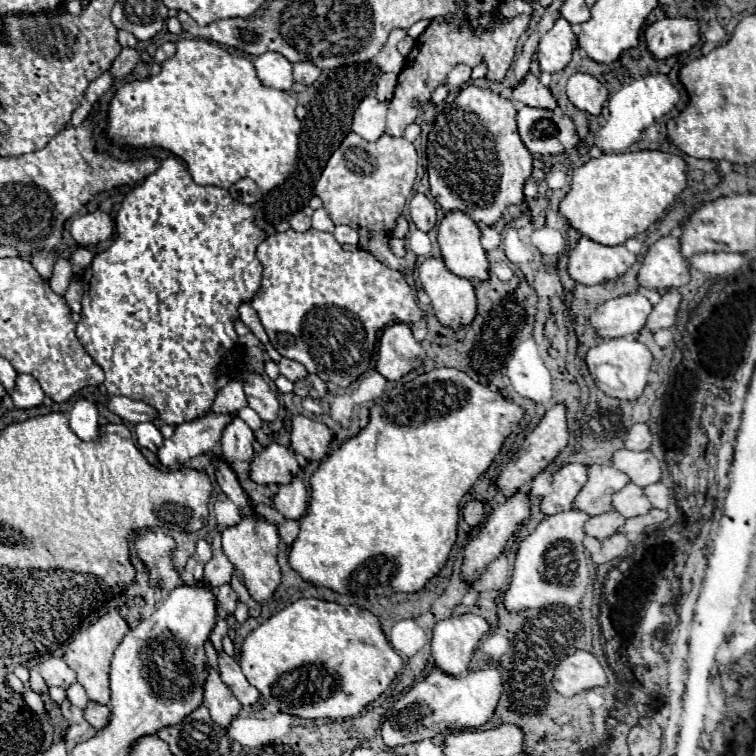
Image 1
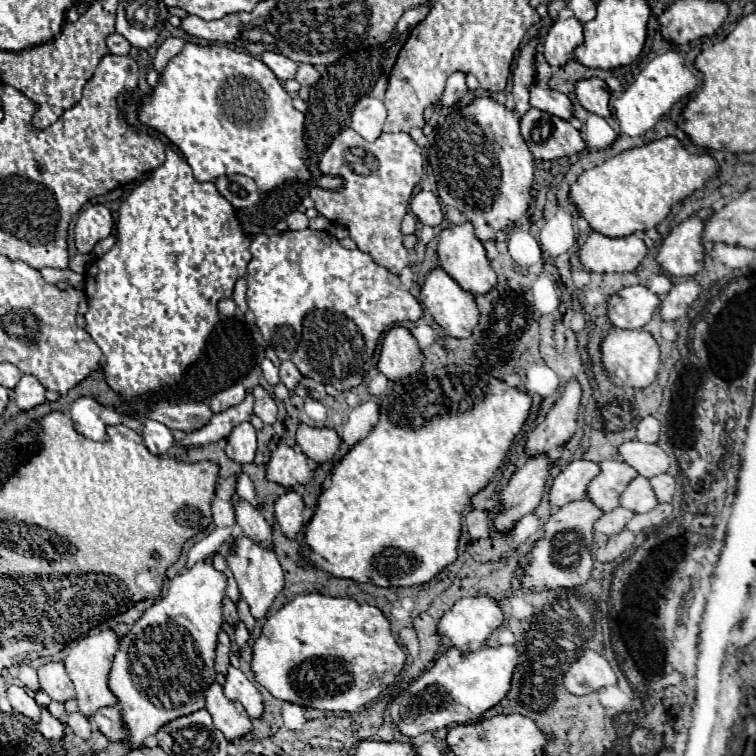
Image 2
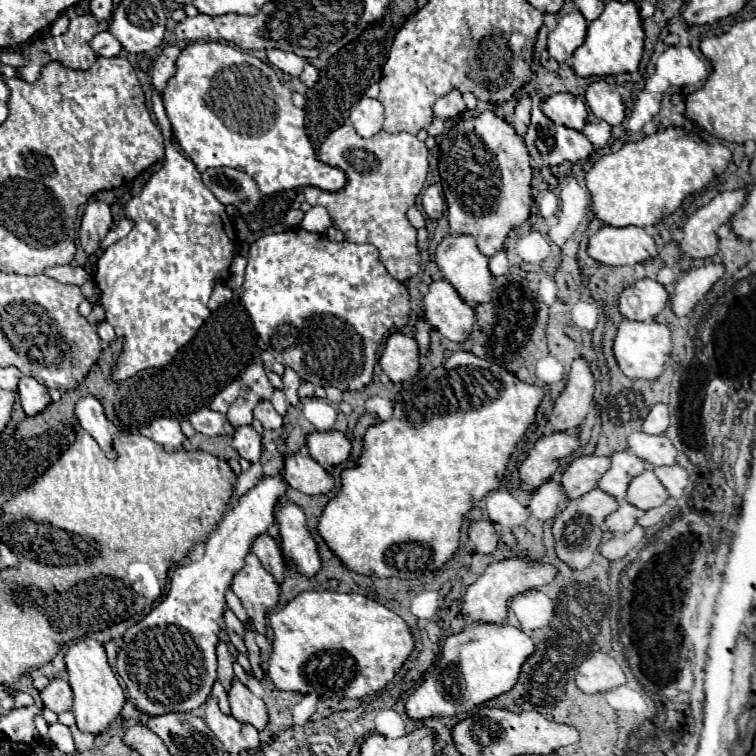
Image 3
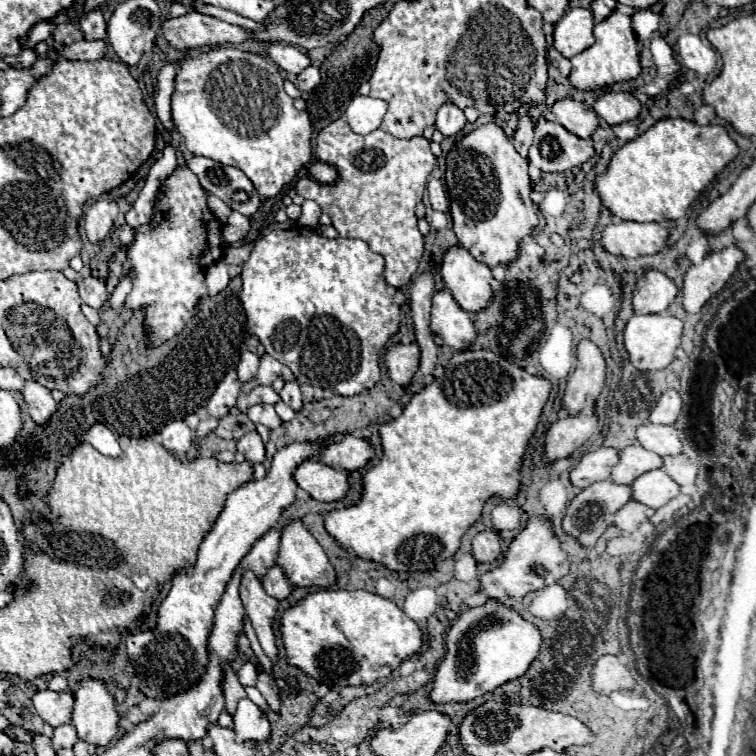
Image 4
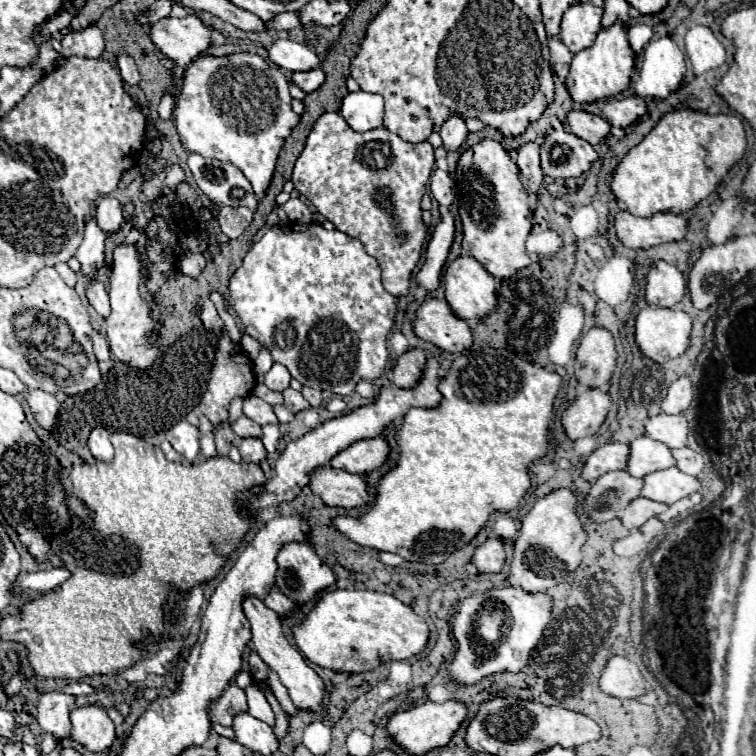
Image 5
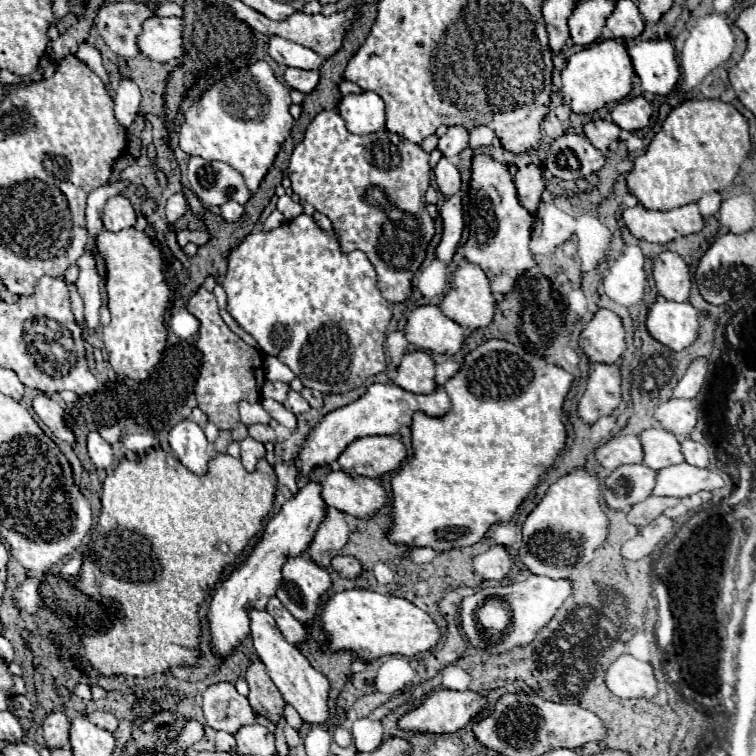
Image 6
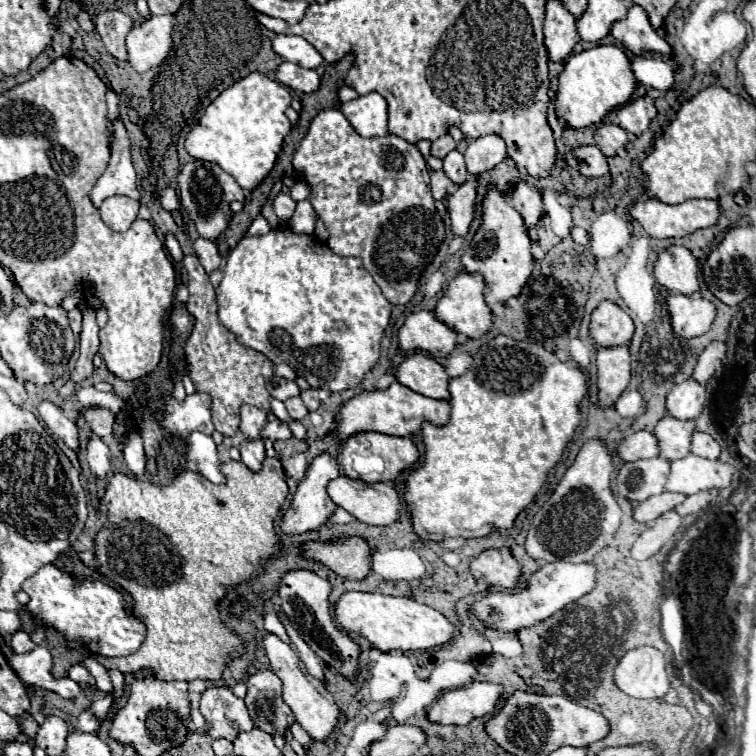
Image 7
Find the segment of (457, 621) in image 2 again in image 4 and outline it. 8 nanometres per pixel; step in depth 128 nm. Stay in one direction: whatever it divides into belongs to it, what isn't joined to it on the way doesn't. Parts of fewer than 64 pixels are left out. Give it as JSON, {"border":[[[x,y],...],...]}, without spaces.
{"border":[[[530,518],[528,526],[510,542],[504,562],[480,578],[480,594],[498,600],[504,606],[518,606],[528,592],[558,582],[568,574],[568,556],[560,550],[560,542],[546,518]]]}

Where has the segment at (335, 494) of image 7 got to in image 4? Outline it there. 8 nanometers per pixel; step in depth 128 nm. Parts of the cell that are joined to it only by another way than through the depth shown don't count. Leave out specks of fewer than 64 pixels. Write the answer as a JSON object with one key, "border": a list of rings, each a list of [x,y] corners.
{"border":[[[304,460],[300,466],[296,466],[294,482],[320,502],[336,502],[350,488],[344,472],[312,460]]]}

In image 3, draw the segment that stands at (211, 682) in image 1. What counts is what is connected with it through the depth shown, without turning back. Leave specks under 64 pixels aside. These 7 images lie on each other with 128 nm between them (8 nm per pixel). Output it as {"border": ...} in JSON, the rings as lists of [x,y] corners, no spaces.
{"border":[[[210,696],[204,704],[204,720],[214,736],[224,744],[228,754],[238,754],[242,750],[250,750],[258,746],[258,730],[250,724],[238,722],[234,716],[224,714],[218,708],[218,698]]]}

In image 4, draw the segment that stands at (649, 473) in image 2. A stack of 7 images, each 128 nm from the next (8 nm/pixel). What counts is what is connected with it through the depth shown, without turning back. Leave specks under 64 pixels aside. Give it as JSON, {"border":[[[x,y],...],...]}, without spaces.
{"border":[[[644,424],[636,430],[636,440],[642,448],[656,452],[658,456],[678,456],[682,452],[682,444],[674,426],[654,426]]]}

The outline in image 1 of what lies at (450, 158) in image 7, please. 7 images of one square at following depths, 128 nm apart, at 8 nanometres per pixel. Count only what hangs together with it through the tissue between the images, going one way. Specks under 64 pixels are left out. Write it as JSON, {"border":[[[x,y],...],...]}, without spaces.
{"border":[[[414,194],[410,202],[410,216],[418,230],[430,232],[436,224],[436,208],[424,194]]]}

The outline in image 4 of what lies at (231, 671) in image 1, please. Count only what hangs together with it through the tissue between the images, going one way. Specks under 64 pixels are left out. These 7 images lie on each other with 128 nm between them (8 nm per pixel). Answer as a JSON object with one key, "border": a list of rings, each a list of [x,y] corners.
{"border":[[[242,698],[238,702],[238,708],[234,712],[234,732],[240,742],[262,742],[270,736],[270,722],[266,714],[250,698]]]}

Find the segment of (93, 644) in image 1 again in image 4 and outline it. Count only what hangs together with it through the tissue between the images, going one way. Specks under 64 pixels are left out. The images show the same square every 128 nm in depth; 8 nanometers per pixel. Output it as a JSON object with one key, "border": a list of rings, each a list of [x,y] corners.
{"border":[[[96,676],[82,678],[74,690],[74,700],[72,724],[78,738],[94,746],[108,746],[118,734],[120,714],[106,682]]]}

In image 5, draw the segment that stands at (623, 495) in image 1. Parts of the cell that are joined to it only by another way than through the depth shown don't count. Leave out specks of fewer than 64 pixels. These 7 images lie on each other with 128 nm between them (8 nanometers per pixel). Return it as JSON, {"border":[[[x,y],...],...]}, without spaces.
{"border":[[[676,466],[660,470],[660,472],[652,472],[644,476],[642,480],[644,480],[644,486],[640,496],[650,498],[654,502],[662,502],[662,504],[674,504],[676,500],[700,488],[696,478],[680,472]]]}

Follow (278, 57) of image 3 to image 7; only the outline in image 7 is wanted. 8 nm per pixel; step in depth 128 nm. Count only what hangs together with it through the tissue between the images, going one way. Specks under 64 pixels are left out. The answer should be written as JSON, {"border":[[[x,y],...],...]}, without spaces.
{"border":[[[278,34],[272,40],[272,48],[274,48],[274,52],[282,60],[294,62],[294,64],[298,64],[302,68],[316,70],[324,62],[324,58],[318,54],[318,50],[312,44],[308,44],[304,38],[300,38],[300,36],[284,36],[284,34]]]}

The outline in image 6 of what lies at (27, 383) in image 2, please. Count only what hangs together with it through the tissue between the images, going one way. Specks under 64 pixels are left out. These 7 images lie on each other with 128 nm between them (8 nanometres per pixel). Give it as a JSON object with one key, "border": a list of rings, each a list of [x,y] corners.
{"border":[[[38,394],[32,400],[32,408],[38,414],[38,418],[52,430],[52,434],[56,438],[66,440],[68,444],[74,444],[74,436],[72,436],[72,432],[68,432],[68,428],[64,424],[64,410],[58,400],[54,400],[46,394]]]}

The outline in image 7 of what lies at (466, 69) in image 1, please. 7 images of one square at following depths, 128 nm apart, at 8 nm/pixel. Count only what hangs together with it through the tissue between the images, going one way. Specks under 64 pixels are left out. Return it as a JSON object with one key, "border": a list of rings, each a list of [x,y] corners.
{"border":[[[444,134],[444,136],[440,136],[438,140],[432,142],[432,156],[444,158],[448,152],[456,150],[456,146],[458,146],[458,142],[450,134]]]}

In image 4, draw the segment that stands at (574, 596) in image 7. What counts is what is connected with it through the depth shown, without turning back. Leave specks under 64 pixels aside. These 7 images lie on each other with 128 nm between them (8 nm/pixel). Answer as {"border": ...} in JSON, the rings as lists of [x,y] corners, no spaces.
{"border":[[[488,600],[482,606],[464,610],[448,630],[446,656],[438,664],[428,698],[434,704],[470,702],[480,698],[486,692],[520,678],[528,670],[530,662],[538,656],[540,644],[542,638],[538,628],[520,618],[514,608],[504,608],[502,604],[496,604],[496,600]]]}

